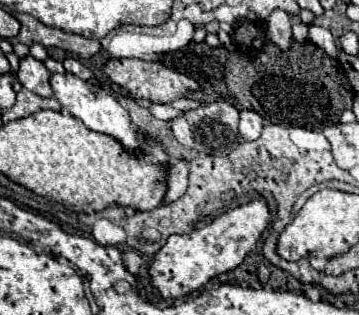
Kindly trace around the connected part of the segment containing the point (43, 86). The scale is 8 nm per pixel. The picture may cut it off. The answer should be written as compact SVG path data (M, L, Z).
M26 55L20 59L20 69L18 69L18 81L38 93L40 97L50 97L52 95L52 89L50 89L50 71L46 69L46 65L38 59L34 59L32 55Z

